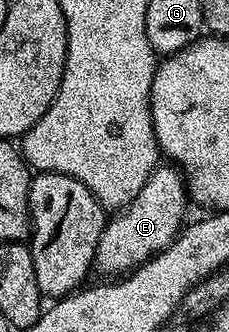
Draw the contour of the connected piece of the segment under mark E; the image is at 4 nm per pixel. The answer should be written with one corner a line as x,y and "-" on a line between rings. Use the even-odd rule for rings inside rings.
157,167
149,175
147,182
143,182
143,190
135,194
133,201
127,207
120,209
114,215
117,216
114,220
112,217
106,223
93,259
98,273
106,272
109,278
128,274
176,240
178,232
187,220
185,217
187,189
184,175
176,167
168,167

